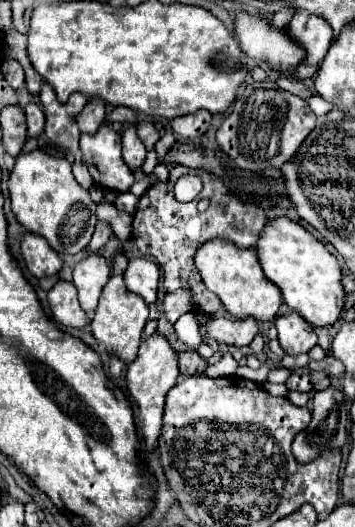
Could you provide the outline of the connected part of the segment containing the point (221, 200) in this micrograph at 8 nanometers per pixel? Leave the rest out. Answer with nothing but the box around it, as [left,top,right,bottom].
[132,166,266,314]

